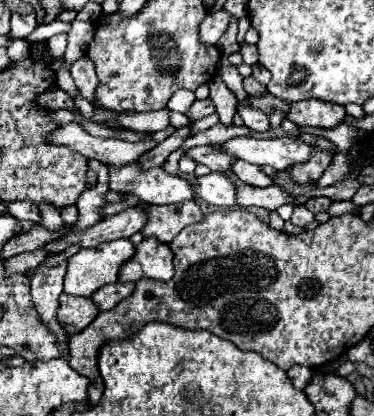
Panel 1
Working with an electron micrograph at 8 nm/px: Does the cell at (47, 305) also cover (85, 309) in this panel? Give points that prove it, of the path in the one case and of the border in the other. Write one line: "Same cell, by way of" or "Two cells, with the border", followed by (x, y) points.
Two cells, with the border (63, 293), (59, 298), (60, 306), (57, 312), (57, 320), (61, 328), (69, 336)

